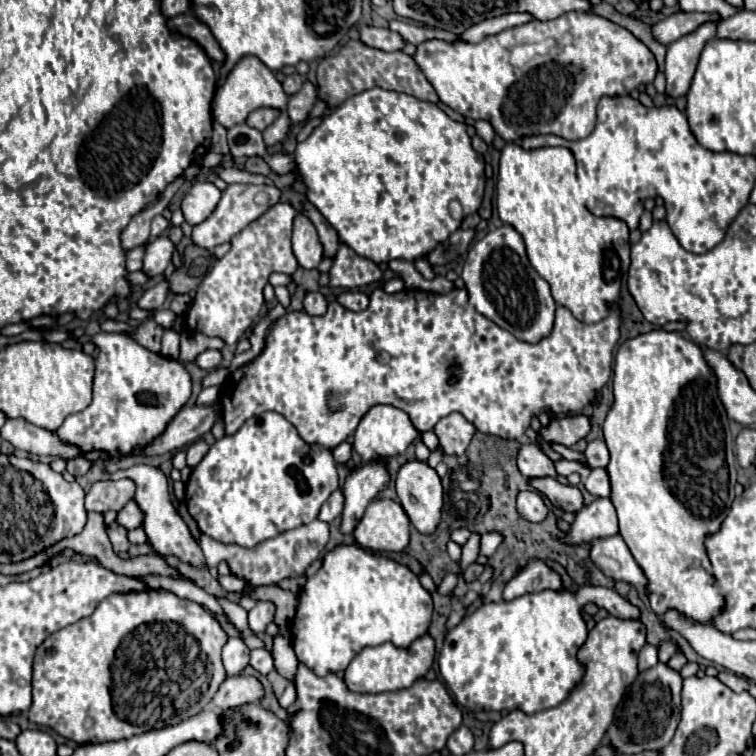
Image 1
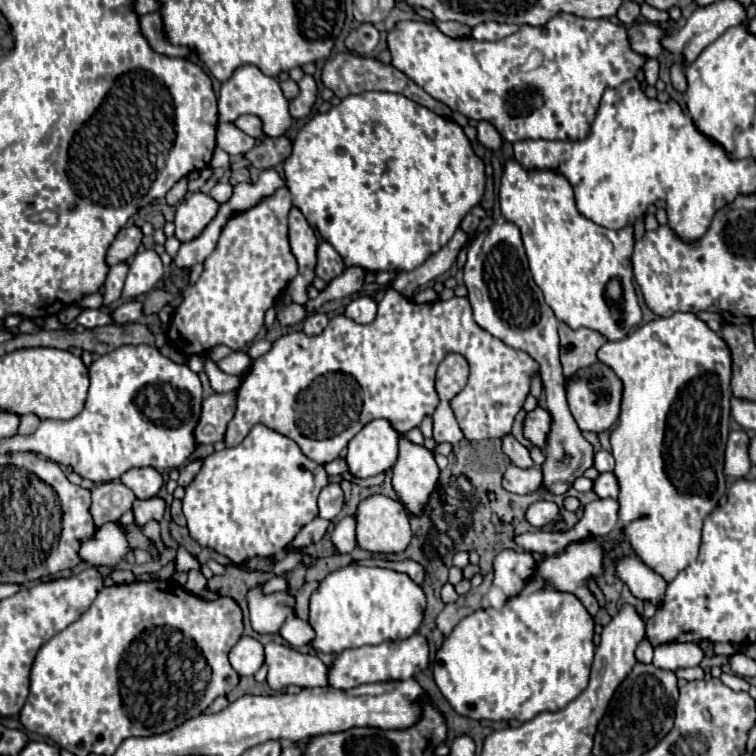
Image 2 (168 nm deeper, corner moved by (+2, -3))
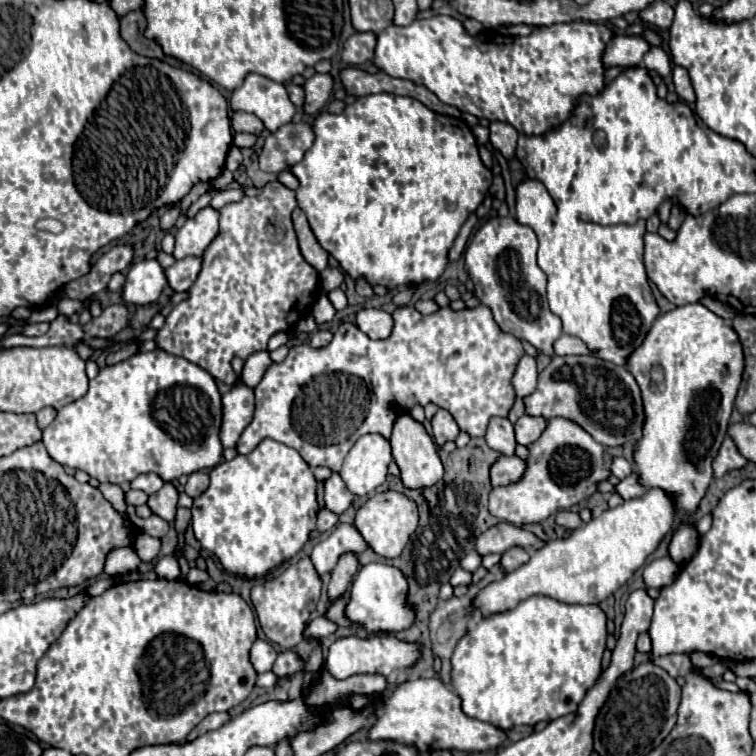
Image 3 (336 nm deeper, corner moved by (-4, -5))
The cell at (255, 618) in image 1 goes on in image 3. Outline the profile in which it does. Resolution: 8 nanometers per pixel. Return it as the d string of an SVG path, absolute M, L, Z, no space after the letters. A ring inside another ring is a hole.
M303 557L297 563L289 565L281 575L255 585L251 589L251 601L267 639L283 649L293 649L297 643L301 643L309 615L317 605L315 601L319 601L319 593L321 593L321 577L315 571L309 557Z

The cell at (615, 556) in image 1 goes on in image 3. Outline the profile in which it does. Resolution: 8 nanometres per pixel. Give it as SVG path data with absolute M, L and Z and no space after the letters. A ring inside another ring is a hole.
M661 557L661 559L653 559L645 571L643 571L643 579L647 587L667 587L669 583L673 583L673 579L679 573L679 565L671 559L671 557Z

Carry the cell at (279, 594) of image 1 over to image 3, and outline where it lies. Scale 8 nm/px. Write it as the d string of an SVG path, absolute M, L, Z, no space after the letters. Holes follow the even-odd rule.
M347 595L341 597L339 601L335 601L335 603L327 609L327 619L335 621L339 627L353 627L353 629L357 631L357 635L363 635L363 633L365 633L363 627L357 625L357 623L353 623L353 621L349 621L349 619L345 617L345 607L347 607L347 603L349 603L349 597L347 597Z

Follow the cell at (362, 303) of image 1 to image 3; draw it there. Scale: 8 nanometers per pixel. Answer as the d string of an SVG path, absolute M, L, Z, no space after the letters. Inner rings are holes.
M363 309L357 313L357 327L371 339L387 339L393 331L393 317L383 309Z

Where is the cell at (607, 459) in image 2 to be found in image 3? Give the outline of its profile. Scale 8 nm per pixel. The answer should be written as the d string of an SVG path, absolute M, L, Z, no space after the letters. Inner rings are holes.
M615 457L613 465L611 465L611 471L613 471L613 475L617 479L625 479L627 475L633 473L633 465L627 459L623 459L623 457Z

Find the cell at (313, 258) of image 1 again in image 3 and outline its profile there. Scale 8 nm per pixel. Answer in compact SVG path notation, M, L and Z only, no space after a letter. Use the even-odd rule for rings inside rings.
M299 207L293 211L293 225L295 225L295 231L297 231L301 255L303 255L305 261L309 261L317 271L323 271L323 269L327 267L329 253L317 243L311 227L309 227L309 223L307 223L307 217L305 217L305 213L303 213Z

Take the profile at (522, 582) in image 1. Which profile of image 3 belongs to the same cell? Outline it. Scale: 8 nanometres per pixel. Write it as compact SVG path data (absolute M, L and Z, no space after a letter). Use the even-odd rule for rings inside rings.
M511 547L511 549L507 549L503 553L501 567L503 567L505 573L509 573L509 571L515 571L521 563L527 563L527 561L529 561L527 549L523 549L523 547Z

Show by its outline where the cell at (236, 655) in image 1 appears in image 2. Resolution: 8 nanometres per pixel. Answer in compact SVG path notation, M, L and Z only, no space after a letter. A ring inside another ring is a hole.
M241 637L229 651L229 663L239 675L255 675L263 665L263 645L253 637Z

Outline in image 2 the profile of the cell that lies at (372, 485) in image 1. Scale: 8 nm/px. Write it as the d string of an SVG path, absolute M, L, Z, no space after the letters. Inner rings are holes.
M343 517L335 525L335 529L331 533L331 541L339 549L339 553L351 553L357 547L357 541L355 541L355 517Z

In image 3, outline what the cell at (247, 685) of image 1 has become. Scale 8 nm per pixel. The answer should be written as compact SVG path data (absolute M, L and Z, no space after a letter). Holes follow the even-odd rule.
M213 713L213 715L207 715L207 717L187 735L187 741L193 741L193 739L197 739L197 737L209 733L209 731L215 731L215 729L219 729L219 727L221 727L223 723L227 723L227 721L229 721L229 713Z

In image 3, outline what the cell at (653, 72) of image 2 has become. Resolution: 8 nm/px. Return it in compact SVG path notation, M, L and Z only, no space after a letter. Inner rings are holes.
M651 47L647 51L647 55L643 57L643 65L647 69L657 71L661 77L667 77L671 73L671 59L669 59L669 55L661 47Z

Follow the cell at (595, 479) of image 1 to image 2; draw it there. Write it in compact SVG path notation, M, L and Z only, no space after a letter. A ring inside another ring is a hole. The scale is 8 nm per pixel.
M601 473L595 481L593 481L593 491L599 495L599 497L611 497L615 499L617 497L617 491L619 491L619 485L615 481L615 475L613 473Z

